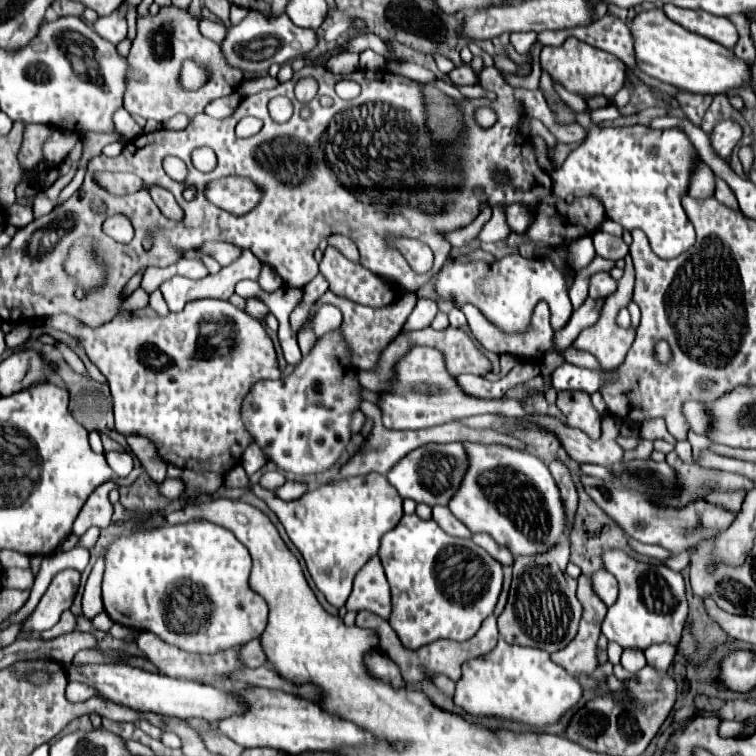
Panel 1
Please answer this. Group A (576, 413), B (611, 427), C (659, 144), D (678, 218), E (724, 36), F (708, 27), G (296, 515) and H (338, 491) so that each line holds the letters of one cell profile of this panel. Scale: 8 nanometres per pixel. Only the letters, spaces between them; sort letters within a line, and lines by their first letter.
A
B
C D
E F
G H

